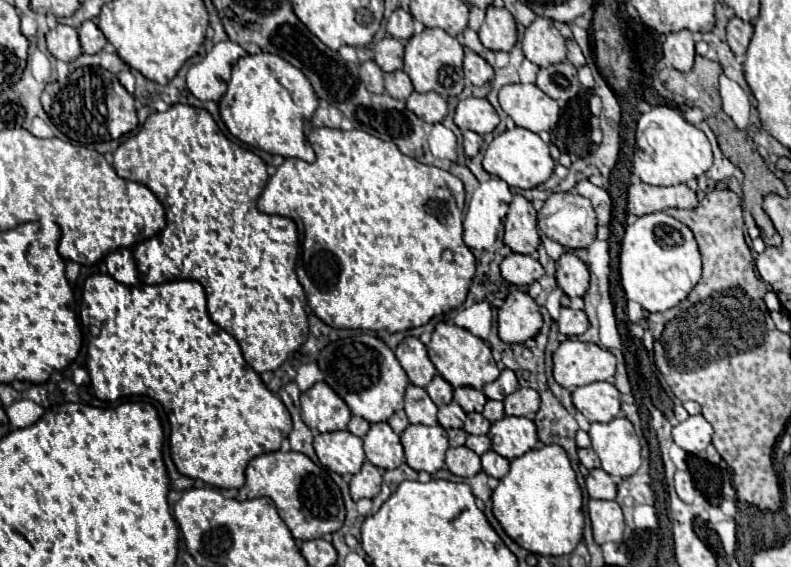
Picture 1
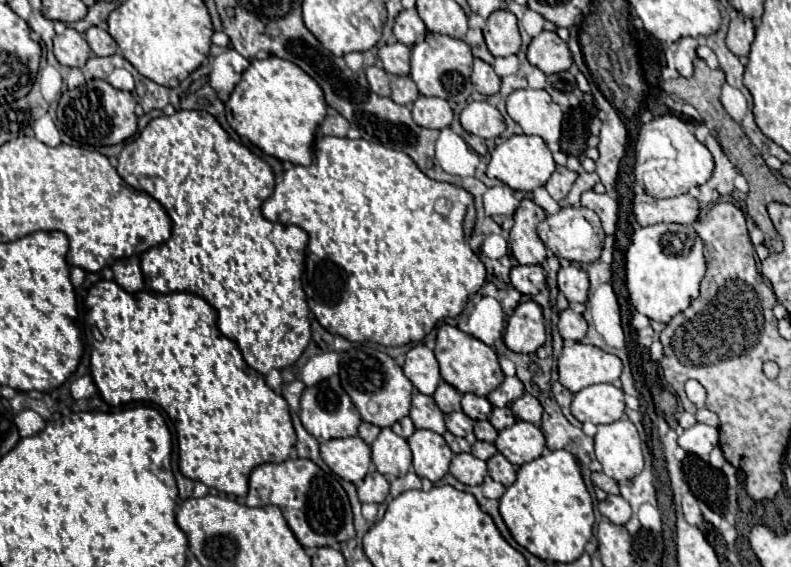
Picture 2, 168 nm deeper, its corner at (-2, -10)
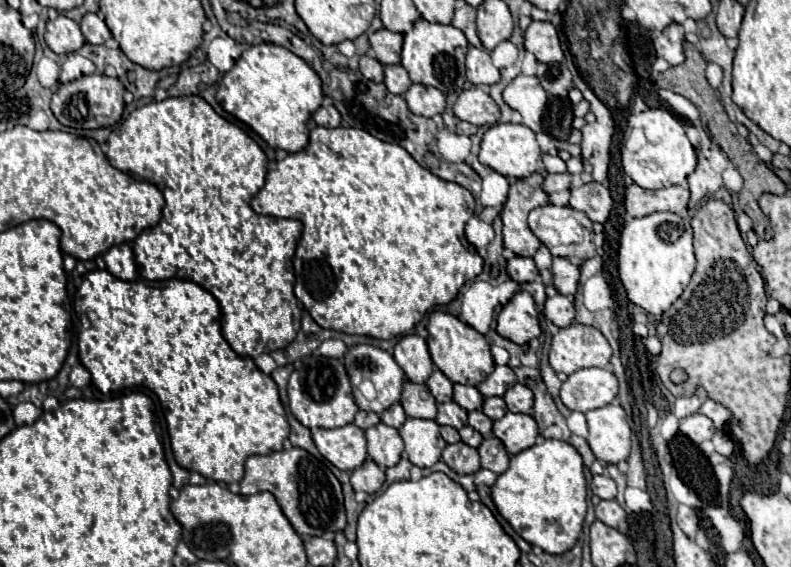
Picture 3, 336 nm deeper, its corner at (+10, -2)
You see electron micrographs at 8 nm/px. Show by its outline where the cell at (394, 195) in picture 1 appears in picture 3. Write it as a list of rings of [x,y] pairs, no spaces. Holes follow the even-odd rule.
[[[314,126],[310,130],[310,144],[304,150],[288,154],[284,160],[280,160],[276,164],[276,168],[266,174],[266,184],[252,200],[252,210],[258,214],[268,214],[268,216],[276,216],[276,218],[294,218],[304,224],[302,238],[298,242],[296,254],[294,254],[294,272],[296,272],[294,292],[296,292],[296,298],[302,300],[302,304],[306,306],[306,310],[310,312],[314,322],[322,328],[330,328],[330,330],[338,330],[338,332],[346,332],[346,334],[364,334],[364,336],[382,338],[382,340],[390,340],[390,338],[408,334],[424,318],[424,314],[430,308],[452,302],[456,298],[458,290],[462,288],[462,284],[476,278],[482,272],[484,260],[480,258],[476,248],[464,236],[464,226],[470,220],[470,216],[474,214],[474,206],[476,206],[476,202],[474,202],[474,196],[470,194],[470,190],[462,188],[456,182],[446,182],[446,180],[434,176],[428,168],[422,168],[402,146],[382,142],[382,140],[374,138],[372,134],[368,134],[366,130],[342,128],[342,126],[340,128]]]

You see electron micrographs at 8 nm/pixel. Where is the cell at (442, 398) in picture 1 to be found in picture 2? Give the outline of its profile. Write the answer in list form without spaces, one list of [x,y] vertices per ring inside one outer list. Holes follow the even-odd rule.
[[[446,382],[438,384],[438,388],[436,388],[436,392],[434,392],[432,398],[434,398],[434,402],[438,404],[438,408],[444,414],[460,410],[460,398],[462,398],[462,394],[456,388],[452,388],[450,384],[446,384]]]

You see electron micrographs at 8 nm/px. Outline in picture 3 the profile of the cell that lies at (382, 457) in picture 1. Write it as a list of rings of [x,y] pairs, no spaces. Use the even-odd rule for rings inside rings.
[[[380,422],[366,430],[366,438],[368,438],[368,454],[380,468],[390,468],[398,464],[400,454],[404,450],[404,440],[400,438],[396,428]]]

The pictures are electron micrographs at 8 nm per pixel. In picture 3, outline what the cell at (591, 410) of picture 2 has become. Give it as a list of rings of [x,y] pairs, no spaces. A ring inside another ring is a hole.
[[[582,368],[566,378],[560,390],[562,402],[570,410],[588,412],[614,402],[618,378],[604,368]]]

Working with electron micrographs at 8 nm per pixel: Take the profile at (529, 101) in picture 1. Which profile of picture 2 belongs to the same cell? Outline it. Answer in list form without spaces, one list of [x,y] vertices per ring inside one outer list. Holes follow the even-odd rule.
[[[514,90],[506,98],[506,110],[524,134],[538,134],[546,144],[560,140],[562,110],[544,90]]]

